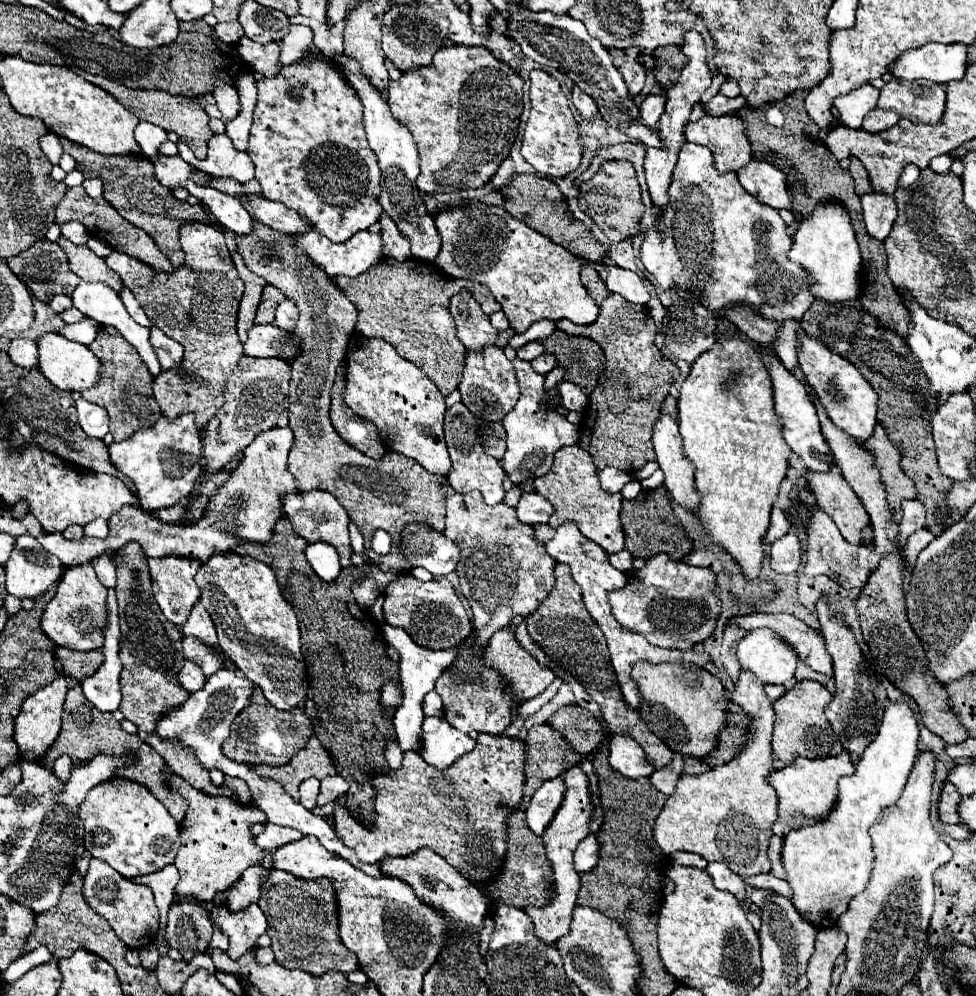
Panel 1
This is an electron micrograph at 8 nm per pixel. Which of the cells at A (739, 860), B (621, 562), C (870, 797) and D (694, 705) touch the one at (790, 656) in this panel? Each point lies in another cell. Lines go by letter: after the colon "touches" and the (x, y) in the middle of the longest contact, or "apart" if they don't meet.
A: touches (754, 675)
B: apart
C: apart
D: apart

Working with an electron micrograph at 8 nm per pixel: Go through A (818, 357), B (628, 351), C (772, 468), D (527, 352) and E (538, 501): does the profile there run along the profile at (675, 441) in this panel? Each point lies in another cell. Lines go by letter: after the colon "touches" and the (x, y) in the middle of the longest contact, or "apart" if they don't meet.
A: apart
B: touches (651, 437)
C: touches (691, 464)
D: apart
E: apart

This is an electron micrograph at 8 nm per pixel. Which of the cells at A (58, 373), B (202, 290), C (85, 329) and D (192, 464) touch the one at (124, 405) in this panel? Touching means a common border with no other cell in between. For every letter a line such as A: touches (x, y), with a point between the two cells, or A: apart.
A: touches (100, 365)
B: touches (154, 397)
C: touches (96, 335)
D: touches (139, 429)

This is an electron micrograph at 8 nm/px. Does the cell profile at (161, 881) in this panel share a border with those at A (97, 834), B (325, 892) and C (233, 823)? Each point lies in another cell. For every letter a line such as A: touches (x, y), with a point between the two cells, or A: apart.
A: touches (153, 871)
B: apart
C: touches (178, 880)

